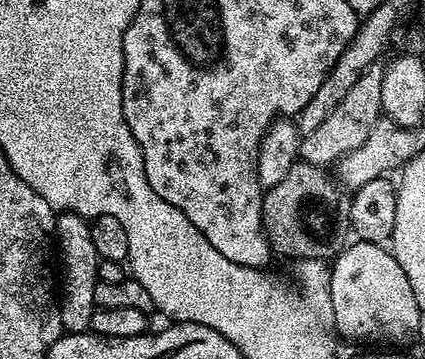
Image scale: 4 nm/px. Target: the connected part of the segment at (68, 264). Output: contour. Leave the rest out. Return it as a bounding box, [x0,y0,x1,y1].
[54,211,99,334]

